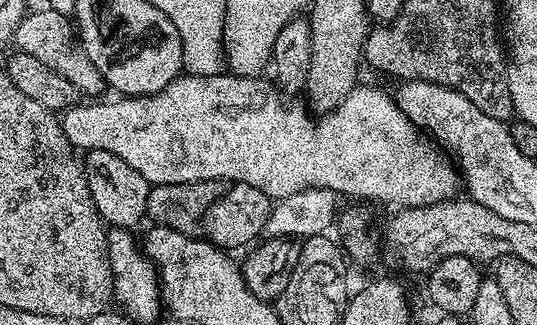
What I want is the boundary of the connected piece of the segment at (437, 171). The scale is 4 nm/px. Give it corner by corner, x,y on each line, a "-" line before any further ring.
183,73
180,74
179,78
173,80
169,85
165,85
165,89
161,89
161,93
157,93
156,95
141,95
138,97
115,97
112,98
112,103
99,103
103,101
91,101
88,107
82,107
82,105
76,105
73,107
68,107
66,111
62,112
61,115
61,122
63,128
65,129
65,137
69,137
69,141
71,142
72,147
78,149
80,152
86,153
89,151
104,151
105,153
113,153
113,157
121,157
121,161
125,161
125,165
130,165
132,169
137,169
137,173
141,173
141,177
145,177
145,181
149,181
152,185
156,183
160,183
161,185
173,185
174,183
204,183
205,181
209,181
210,179
221,179
226,181
228,184
232,183
244,183
245,185
253,185
253,189
261,189
261,193
265,193
268,195
271,200
278,201
285,197
289,197
290,194
297,193
298,191
303,191
308,187
324,187
327,190
335,191
335,194
339,197
344,197
344,195
348,195
351,198
351,201
367,201
363,199
376,199
379,203
392,203
392,208
395,209
402,209
405,207
428,207
429,205
433,205
434,203
441,203
444,202
452,196
456,194
455,190
460,190
461,187
461,176
457,170
456,164
452,162
450,158
434,142
428,141
420,132
417,130
414,123
412,123
410,117
407,116
406,111
403,110
402,106
394,98
391,99
389,96
386,95
385,92
382,91
379,87
363,87
364,85
357,85
354,89
349,92
348,95
344,97
341,102
333,108
332,111
320,114
318,116
319,119
314,123
313,120
310,119
312,116
309,114
308,108
304,106
302,102
293,103
297,101
291,101
291,104
282,103
279,100
281,98
280,92
277,90
276,84
274,82
268,81
266,83
266,78
263,77
252,77
249,75
233,75
230,73
220,73
217,75
193,75
190,73

